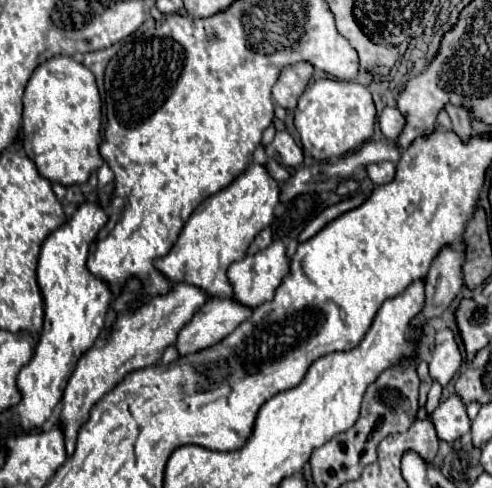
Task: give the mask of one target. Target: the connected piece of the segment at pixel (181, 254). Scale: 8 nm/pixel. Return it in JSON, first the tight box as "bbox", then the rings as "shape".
{"bbox":[155,165,279,299],"shape":[[[249,165],[229,187],[207,197],[185,223],[177,243],[165,255],[155,259],[155,269],[173,283],[199,287],[209,299],[229,297],[233,291],[227,283],[227,267],[245,257],[253,237],[273,221],[273,209],[279,203],[279,183],[269,177],[263,165]]]}

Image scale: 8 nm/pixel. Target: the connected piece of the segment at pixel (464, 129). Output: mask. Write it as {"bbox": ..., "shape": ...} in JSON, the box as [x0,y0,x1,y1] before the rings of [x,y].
{"bbox":[445,103,473,141],"shape":[[[451,103],[445,105],[445,111],[449,113],[449,117],[451,117],[451,121],[453,121],[453,129],[459,133],[459,137],[461,137],[463,141],[467,141],[467,139],[471,137],[471,133],[473,133],[473,129],[471,129],[471,119],[469,119],[469,111],[467,111],[465,107],[451,105]]]}

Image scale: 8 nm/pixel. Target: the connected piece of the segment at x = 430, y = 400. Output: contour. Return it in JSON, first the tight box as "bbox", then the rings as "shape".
{"bbox":[425,383,441,415],"shape":[[[433,383],[433,387],[429,389],[429,395],[427,395],[427,403],[425,403],[425,411],[431,415],[435,409],[437,409],[437,405],[439,405],[439,397],[441,397],[441,385],[439,383]]]}

